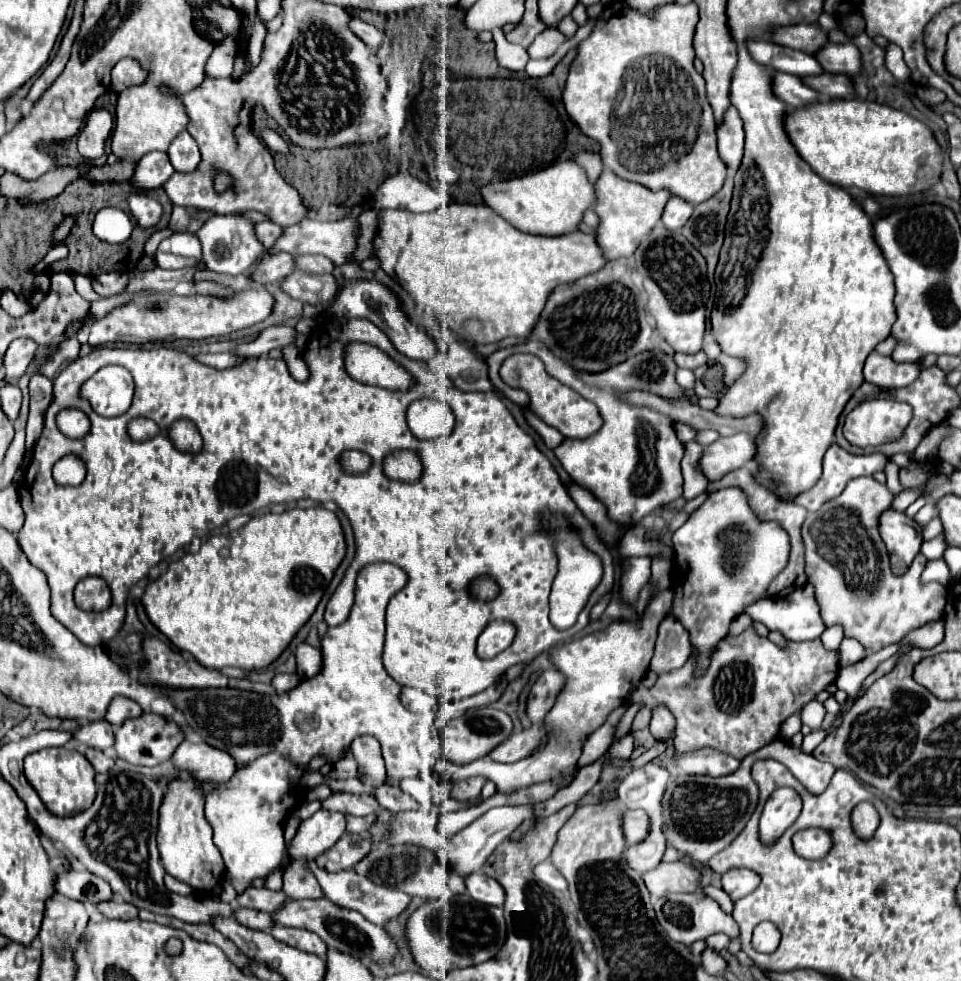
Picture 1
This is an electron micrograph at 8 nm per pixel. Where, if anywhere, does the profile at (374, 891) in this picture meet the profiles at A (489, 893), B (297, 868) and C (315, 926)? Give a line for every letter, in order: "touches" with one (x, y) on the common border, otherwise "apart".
A: apart
B: touches (315, 878)
C: touches (353, 910)

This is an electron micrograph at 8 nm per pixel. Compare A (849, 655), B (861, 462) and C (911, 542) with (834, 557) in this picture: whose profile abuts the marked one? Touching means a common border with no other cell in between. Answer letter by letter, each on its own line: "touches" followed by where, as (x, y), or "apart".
A: touches (857, 640)
B: touches (840, 492)
C: touches (887, 551)

